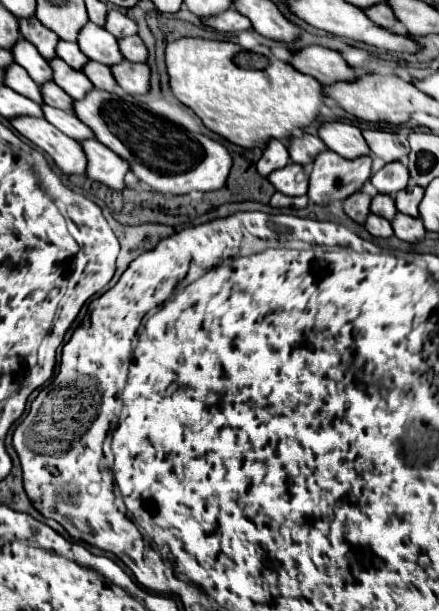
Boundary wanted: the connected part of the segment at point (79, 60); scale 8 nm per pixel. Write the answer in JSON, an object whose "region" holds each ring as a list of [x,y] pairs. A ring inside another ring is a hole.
{"region":[[[60,40],[58,46],[56,46],[56,50],[58,50],[58,58],[62,58],[66,64],[70,64],[76,70],[80,70],[80,66],[86,66],[86,62],[88,62],[86,54],[82,54],[80,46],[74,44],[74,42]]]}

